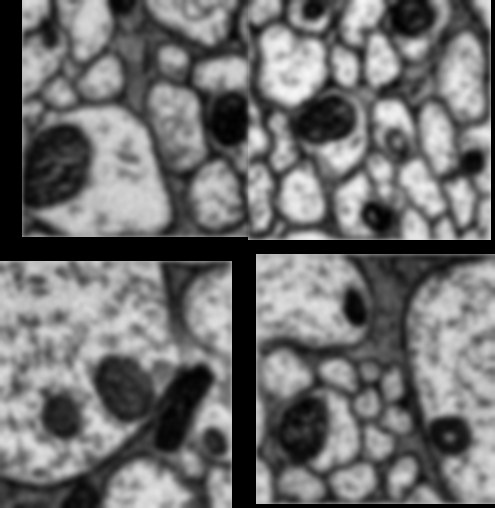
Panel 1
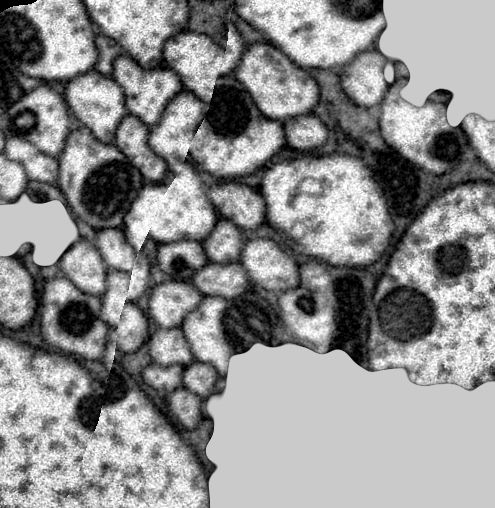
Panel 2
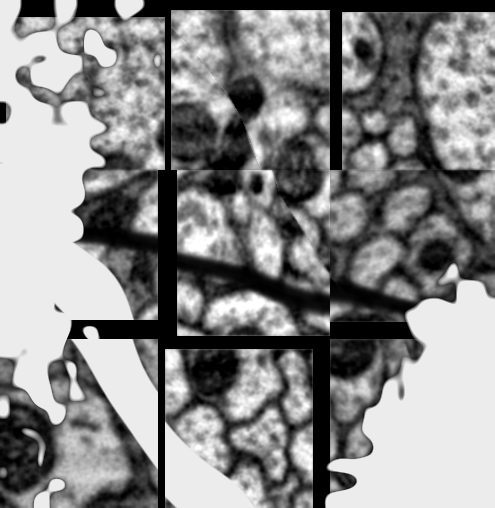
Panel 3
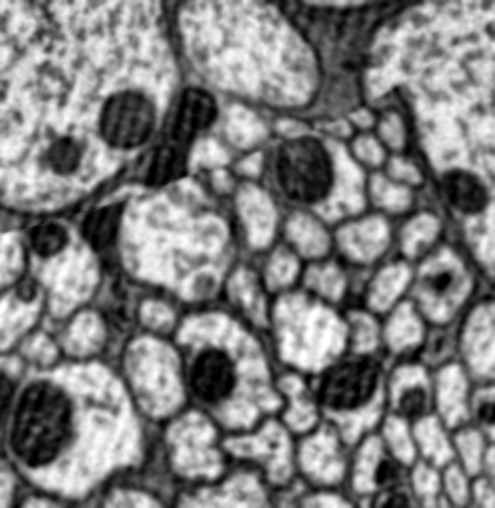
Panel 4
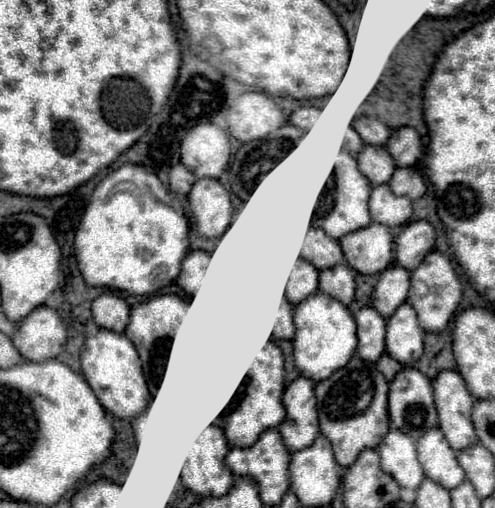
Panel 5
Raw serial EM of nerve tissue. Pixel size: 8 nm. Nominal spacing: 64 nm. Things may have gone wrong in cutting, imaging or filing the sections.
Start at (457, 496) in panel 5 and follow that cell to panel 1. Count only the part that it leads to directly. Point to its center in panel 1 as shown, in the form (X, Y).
(446, 235)

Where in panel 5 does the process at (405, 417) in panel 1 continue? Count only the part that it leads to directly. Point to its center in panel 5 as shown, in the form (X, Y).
(406, 182)

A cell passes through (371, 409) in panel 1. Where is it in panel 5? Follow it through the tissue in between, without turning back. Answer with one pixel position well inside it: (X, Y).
(375, 163)

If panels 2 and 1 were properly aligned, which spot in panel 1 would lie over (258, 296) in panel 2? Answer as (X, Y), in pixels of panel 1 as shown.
(276, 456)

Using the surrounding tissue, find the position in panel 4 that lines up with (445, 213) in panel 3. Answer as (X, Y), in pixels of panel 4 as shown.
(452, 245)

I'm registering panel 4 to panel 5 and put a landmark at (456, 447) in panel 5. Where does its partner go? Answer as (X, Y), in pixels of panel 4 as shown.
(447, 427)

